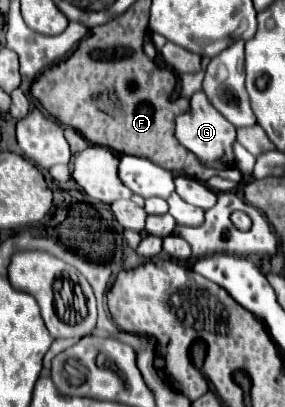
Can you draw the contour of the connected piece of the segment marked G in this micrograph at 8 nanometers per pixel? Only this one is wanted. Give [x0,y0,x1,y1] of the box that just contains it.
[176,92,236,168]

